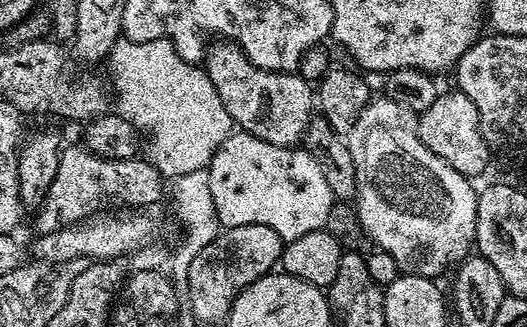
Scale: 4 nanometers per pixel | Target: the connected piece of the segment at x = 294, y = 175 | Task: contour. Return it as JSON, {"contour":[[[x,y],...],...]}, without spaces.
{"contour":[[[241,130],[227,137],[222,148],[215,152],[207,169],[216,214],[222,227],[269,226],[286,242],[296,240],[303,234],[322,231],[328,225],[326,222],[332,206],[335,206],[335,199],[320,164],[305,148],[273,146],[272,143]]]}

